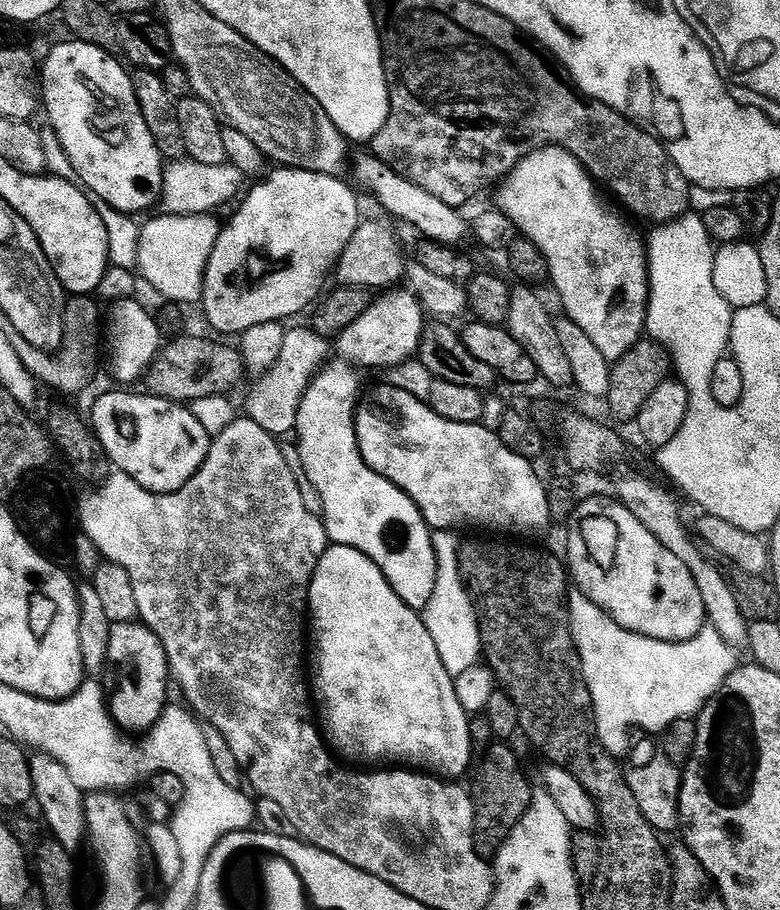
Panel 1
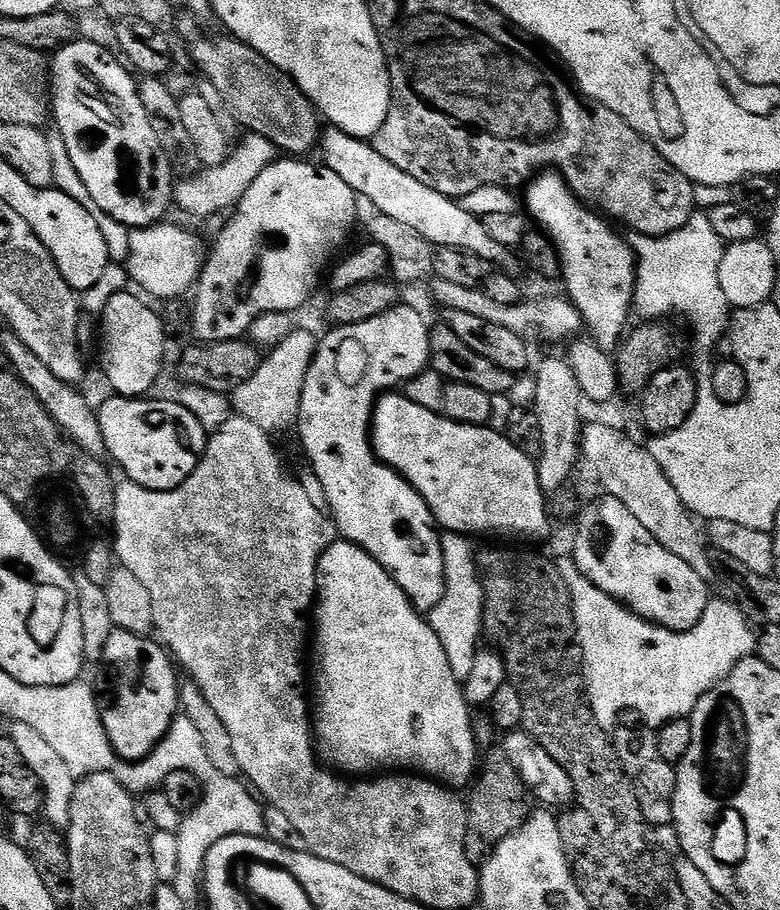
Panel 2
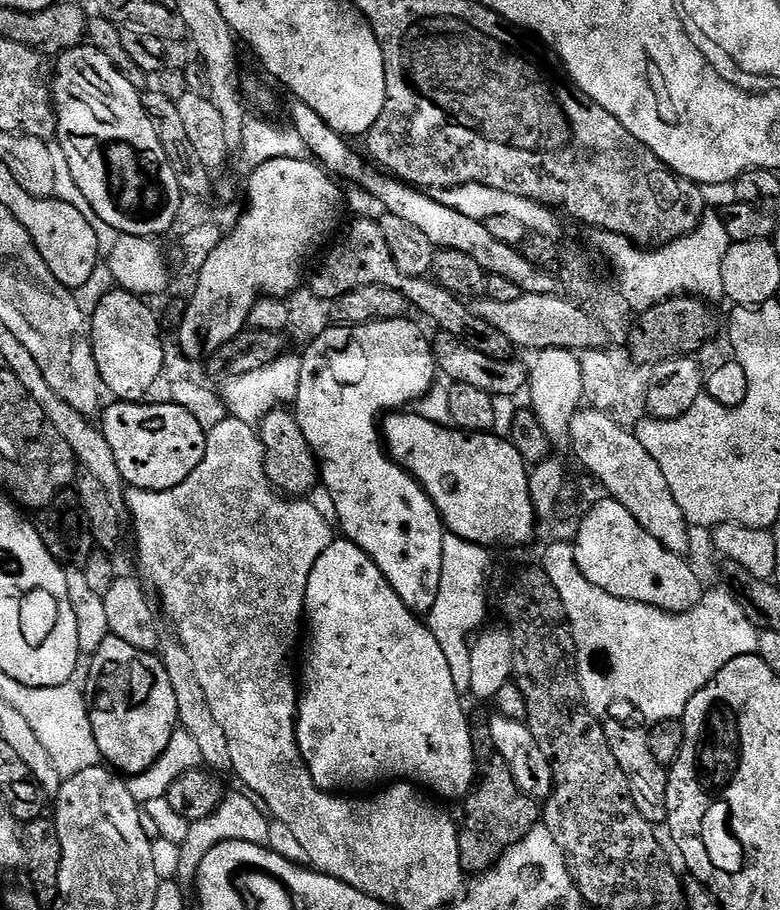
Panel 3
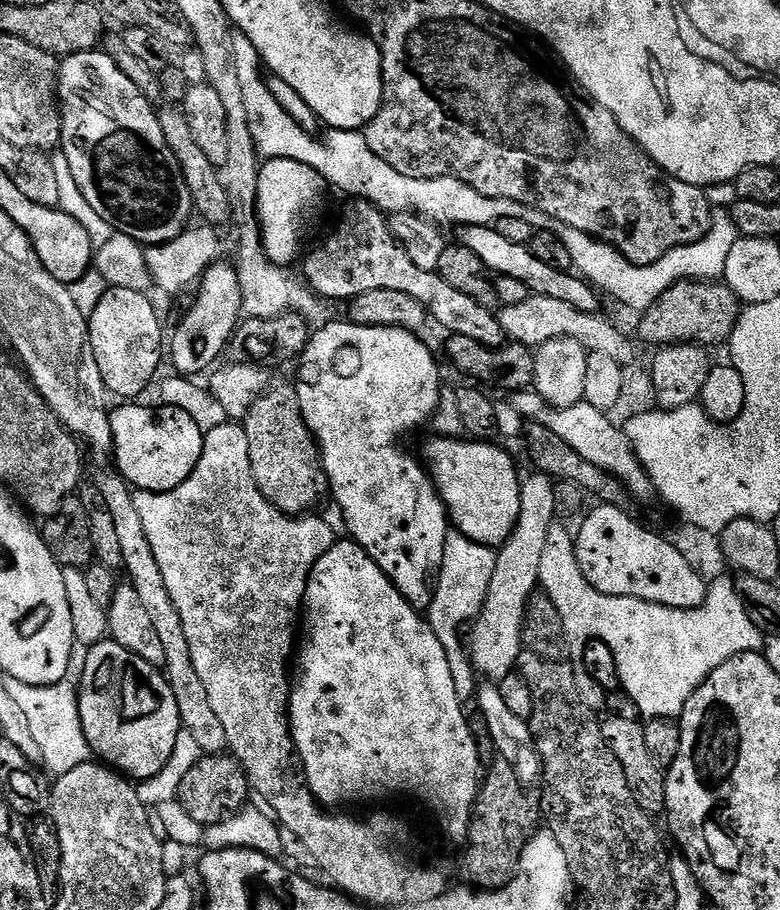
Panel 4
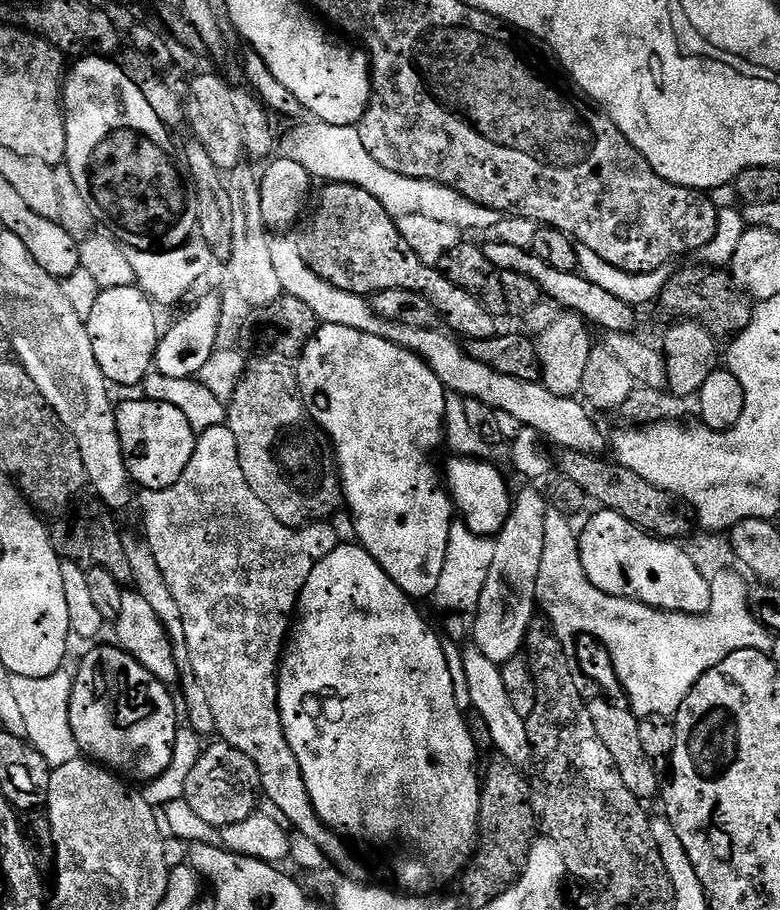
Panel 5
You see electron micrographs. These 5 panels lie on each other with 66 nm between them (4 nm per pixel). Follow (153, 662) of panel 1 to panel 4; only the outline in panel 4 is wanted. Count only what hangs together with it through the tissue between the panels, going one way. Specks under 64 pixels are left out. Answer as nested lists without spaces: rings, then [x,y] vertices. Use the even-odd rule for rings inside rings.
[[[110,638],[87,649],[86,655],[78,679],[80,717],[86,742],[107,767],[125,777],[136,782],[154,778],[154,774],[170,762],[170,754],[174,754],[182,730],[174,691],[165,673]]]

